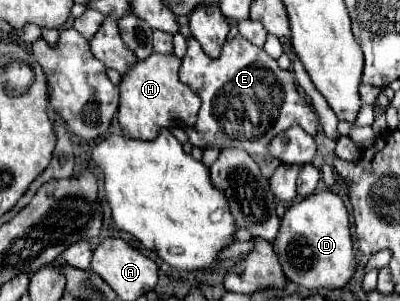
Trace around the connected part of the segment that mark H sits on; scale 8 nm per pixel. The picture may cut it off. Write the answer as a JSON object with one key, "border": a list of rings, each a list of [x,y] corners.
{"border":[[[152,54],[146,60],[140,60],[122,76],[120,82],[120,108],[118,122],[126,136],[136,140],[154,140],[158,130],[196,124],[196,116],[200,110],[200,98],[178,78],[180,58],[174,54]]]}

